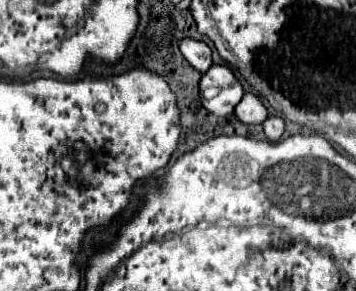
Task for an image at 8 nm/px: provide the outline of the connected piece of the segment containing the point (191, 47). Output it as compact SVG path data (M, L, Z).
M183 39L179 47L183 57L189 61L189 65L199 73L205 73L211 67L211 49L207 43L195 39Z

